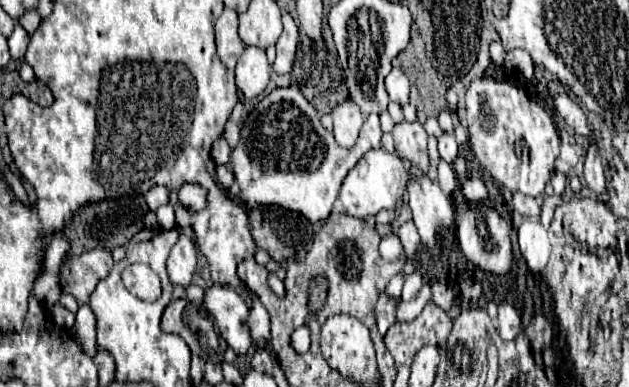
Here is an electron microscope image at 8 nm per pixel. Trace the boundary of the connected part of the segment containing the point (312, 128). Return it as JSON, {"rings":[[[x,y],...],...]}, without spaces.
{"rings":[[[297,86],[277,88],[249,112],[241,126],[241,140],[231,152],[231,172],[239,184],[239,202],[247,210],[255,210],[259,206],[279,206],[303,214],[309,222],[327,220],[343,178],[367,150],[381,148],[381,136],[383,132],[379,128],[379,116],[371,114],[362,126],[357,144],[351,150],[343,150],[337,146],[333,134],[327,134],[319,120],[319,112],[305,100]]]}

